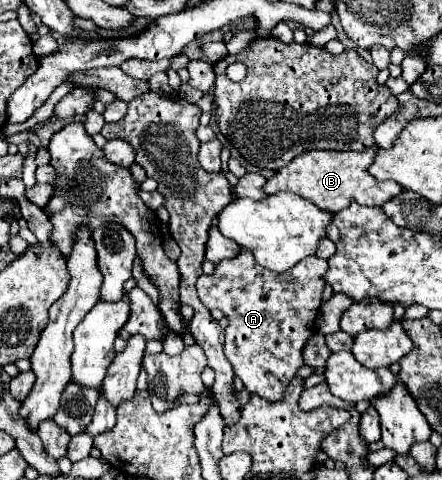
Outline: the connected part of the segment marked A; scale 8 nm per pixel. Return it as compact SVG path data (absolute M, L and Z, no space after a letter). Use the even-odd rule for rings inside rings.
M240 250L234 260L222 260L212 274L198 278L196 288L202 304L208 310L222 310L228 318L224 354L250 394L258 394L268 402L282 402L290 378L304 366L302 348L316 332L326 270L326 260L308 256L286 274L274 274L258 266L250 250Z

